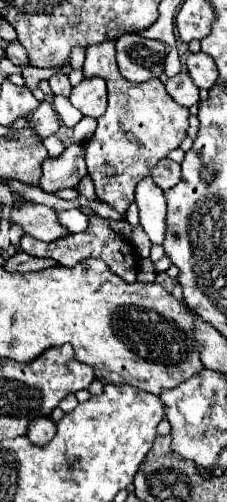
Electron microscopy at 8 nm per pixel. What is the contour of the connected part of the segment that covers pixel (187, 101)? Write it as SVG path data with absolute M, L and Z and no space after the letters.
M179 72L173 78L165 82L169 96L181 104L181 106L191 106L199 102L199 88L193 84L189 72Z

